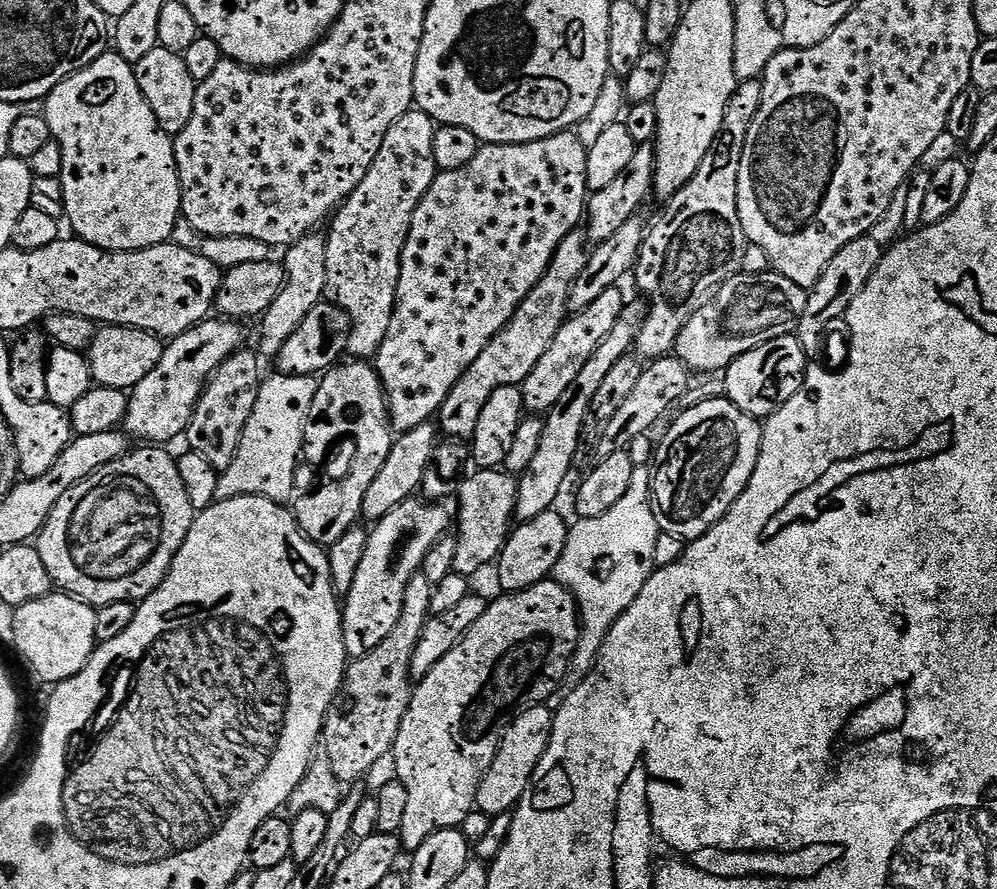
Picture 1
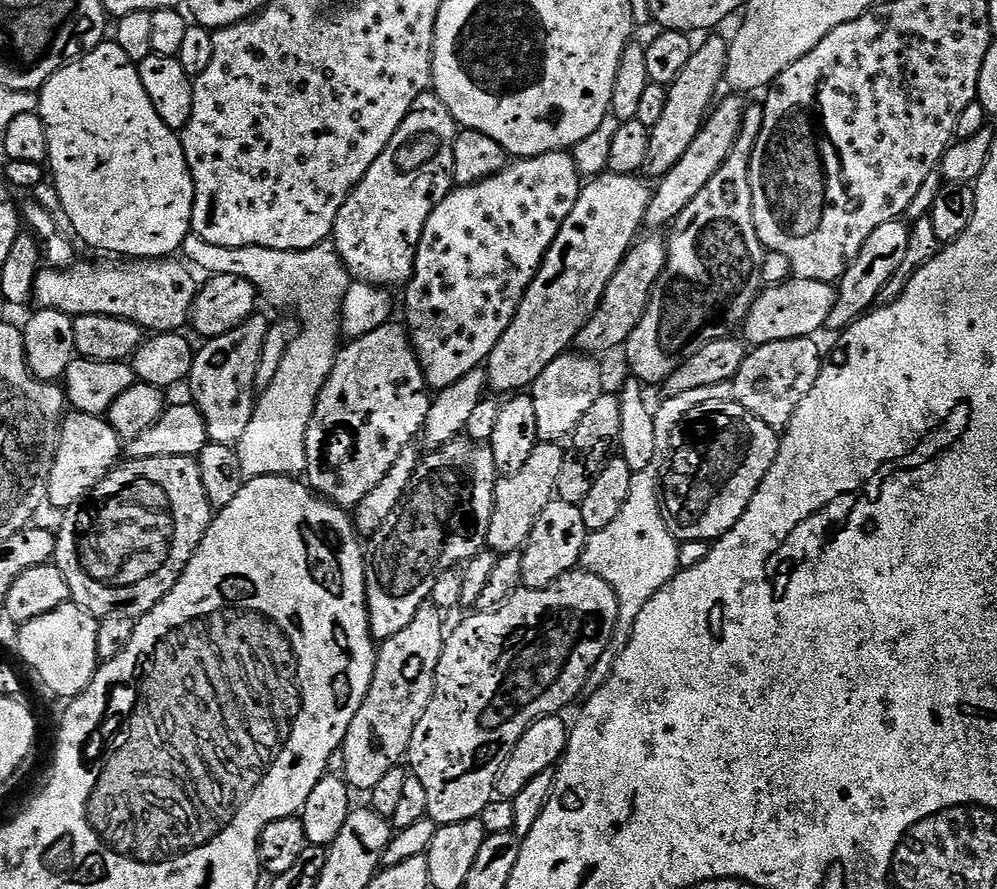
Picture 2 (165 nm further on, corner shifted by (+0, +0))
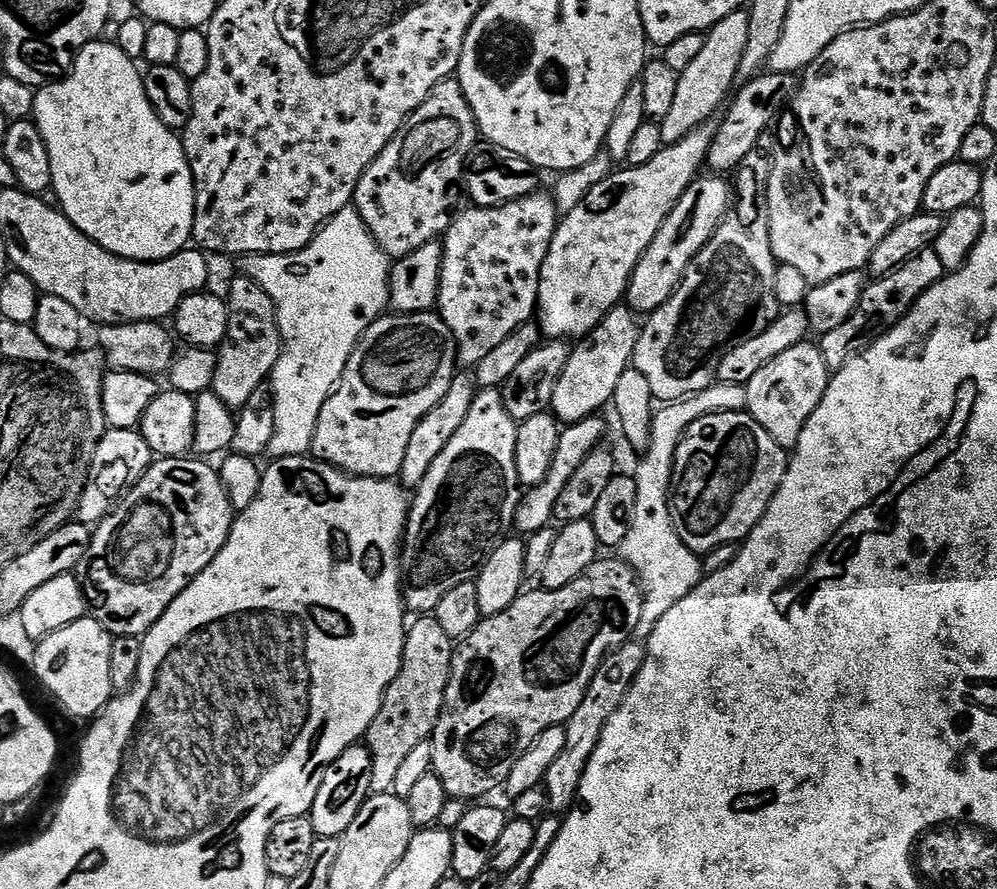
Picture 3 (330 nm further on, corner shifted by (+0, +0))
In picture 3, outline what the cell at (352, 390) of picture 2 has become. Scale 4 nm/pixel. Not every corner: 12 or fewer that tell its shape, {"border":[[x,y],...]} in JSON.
{"border":[[435,311],[381,316],[322,406],[311,455],[399,477],[457,375]]}

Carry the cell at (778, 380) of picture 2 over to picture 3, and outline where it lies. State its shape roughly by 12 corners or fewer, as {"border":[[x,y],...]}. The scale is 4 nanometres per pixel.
{"border":[[811,342],[746,385],[746,411],[795,449],[830,369]]}

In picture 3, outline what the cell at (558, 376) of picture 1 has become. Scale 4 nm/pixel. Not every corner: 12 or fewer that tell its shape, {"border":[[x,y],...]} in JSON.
{"border":[[693,180],[632,272],[633,313],[658,311],[730,211]]}

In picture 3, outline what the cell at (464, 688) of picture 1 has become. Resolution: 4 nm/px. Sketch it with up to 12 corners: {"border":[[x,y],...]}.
{"border":[[597,558],[455,645],[430,737],[453,800],[507,785],[629,643],[635,570]]}

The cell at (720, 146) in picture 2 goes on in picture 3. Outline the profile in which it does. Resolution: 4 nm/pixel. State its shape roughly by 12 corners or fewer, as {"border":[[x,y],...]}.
{"border":[[769,71],[731,97],[706,164],[739,169],[798,87]]}

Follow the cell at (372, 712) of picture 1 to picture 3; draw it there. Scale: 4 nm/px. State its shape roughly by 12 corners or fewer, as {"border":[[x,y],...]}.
{"border":[[424,614],[366,733],[372,792],[431,737],[454,641]]}

